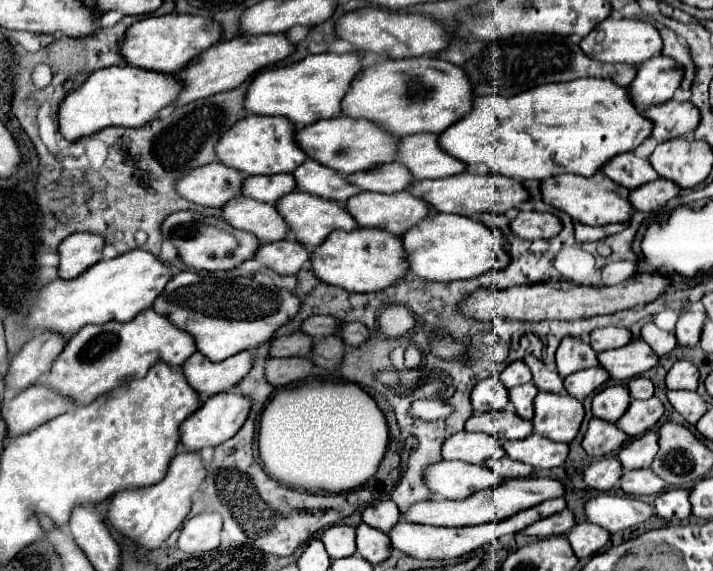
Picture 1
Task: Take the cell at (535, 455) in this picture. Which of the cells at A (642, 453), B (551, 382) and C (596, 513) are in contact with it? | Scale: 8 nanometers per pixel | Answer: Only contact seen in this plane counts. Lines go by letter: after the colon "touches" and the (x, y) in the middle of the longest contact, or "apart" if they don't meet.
A: apart
B: apart
C: apart

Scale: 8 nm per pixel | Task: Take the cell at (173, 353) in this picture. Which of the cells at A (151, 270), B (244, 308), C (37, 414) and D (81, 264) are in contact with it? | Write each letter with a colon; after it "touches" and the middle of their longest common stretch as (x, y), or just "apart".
A: touches (110, 321)
B: touches (177, 326)
C: touches (58, 393)
D: apart

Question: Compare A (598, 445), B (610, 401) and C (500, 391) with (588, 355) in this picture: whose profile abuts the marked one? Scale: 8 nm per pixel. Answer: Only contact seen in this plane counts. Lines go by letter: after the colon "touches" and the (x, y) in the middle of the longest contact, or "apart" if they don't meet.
A: apart
B: apart
C: apart

